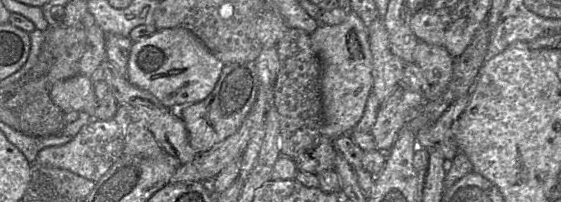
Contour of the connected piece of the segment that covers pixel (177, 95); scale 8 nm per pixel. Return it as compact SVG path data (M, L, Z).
M168 28L133 42L126 78L150 92L168 109L181 109L205 99L214 89L225 64L191 31Z

